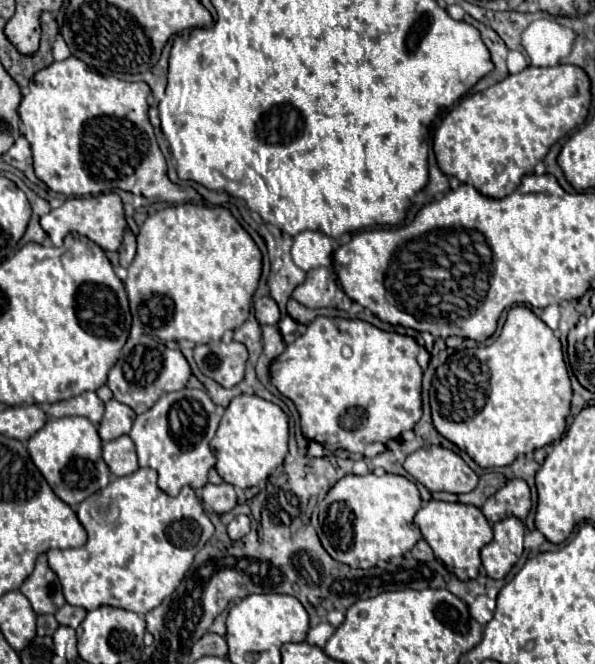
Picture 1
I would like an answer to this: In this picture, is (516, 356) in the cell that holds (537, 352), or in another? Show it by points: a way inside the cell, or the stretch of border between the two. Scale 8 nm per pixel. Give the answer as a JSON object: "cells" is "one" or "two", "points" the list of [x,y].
{"cells":"one","points":[[526,350]]}

